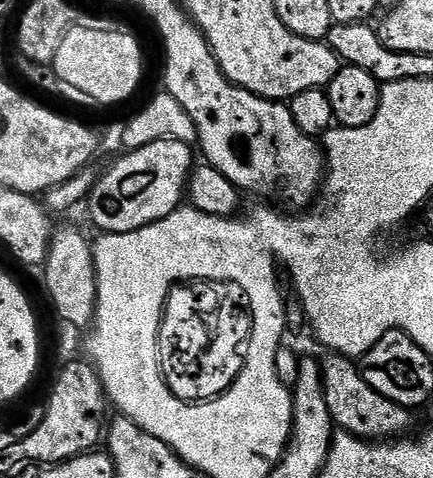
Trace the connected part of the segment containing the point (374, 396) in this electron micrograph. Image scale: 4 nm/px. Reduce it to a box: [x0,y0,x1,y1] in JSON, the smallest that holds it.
[320,354,415,442]

